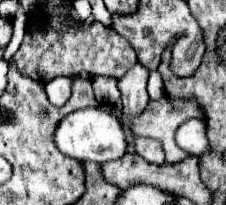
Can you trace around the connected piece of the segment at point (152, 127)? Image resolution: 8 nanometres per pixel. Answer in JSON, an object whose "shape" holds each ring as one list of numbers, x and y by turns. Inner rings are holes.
{"shape":[[164,96,156,102,152,100,146,110,132,120,132,132,136,136,158,140,166,152,166,162,178,162,190,154,176,146,174,132,188,118,204,118,202,108,196,102,174,102]]}

